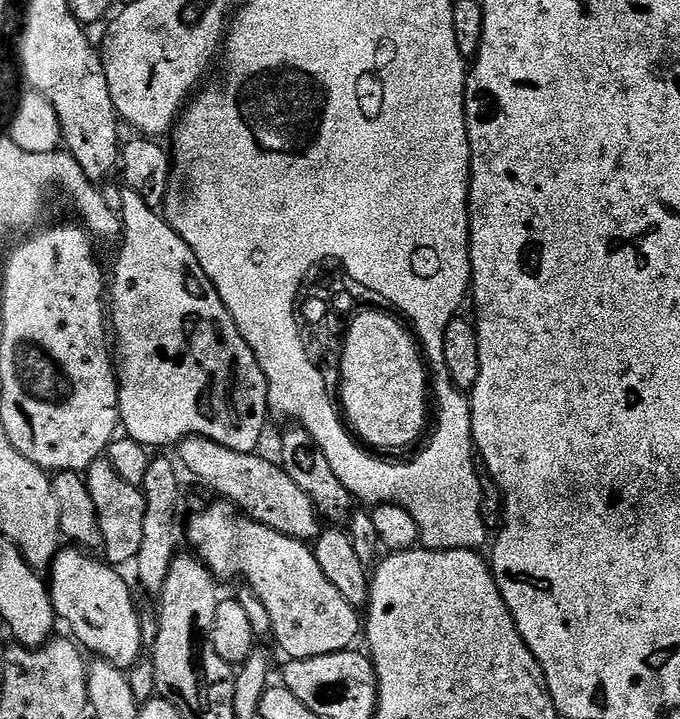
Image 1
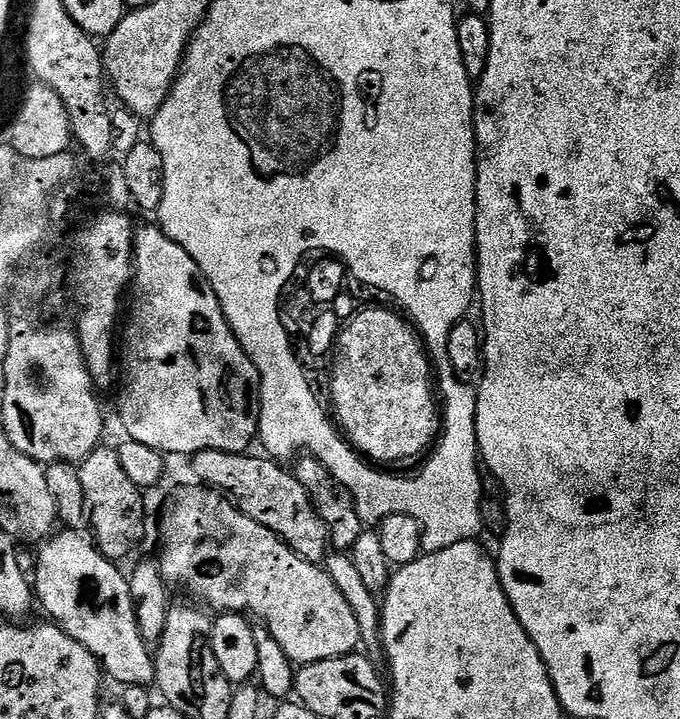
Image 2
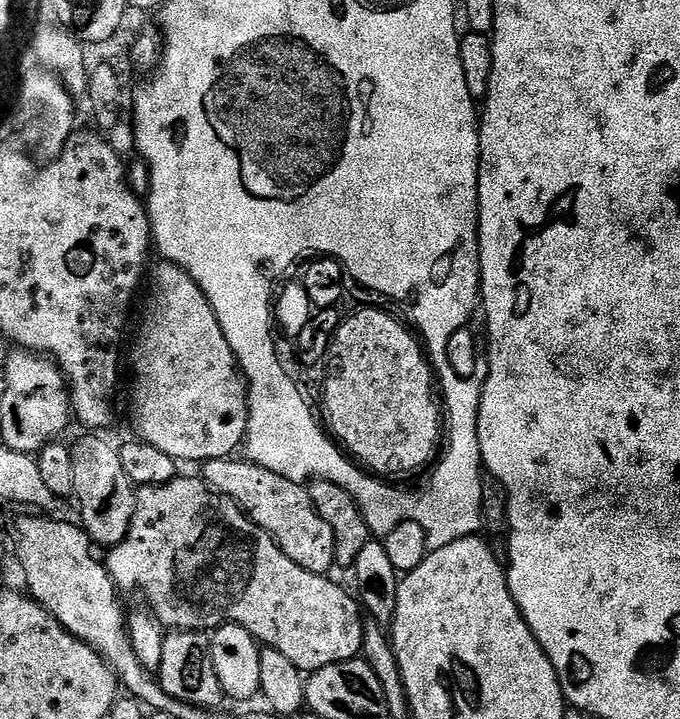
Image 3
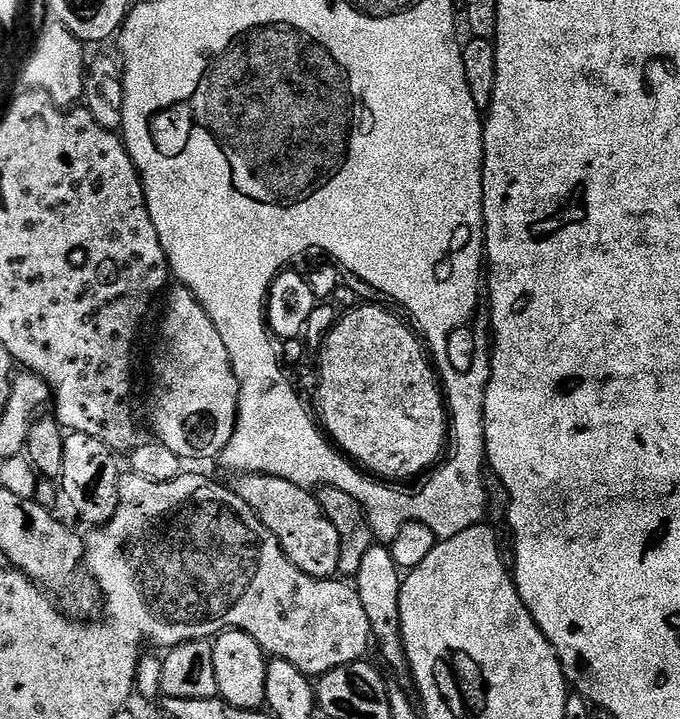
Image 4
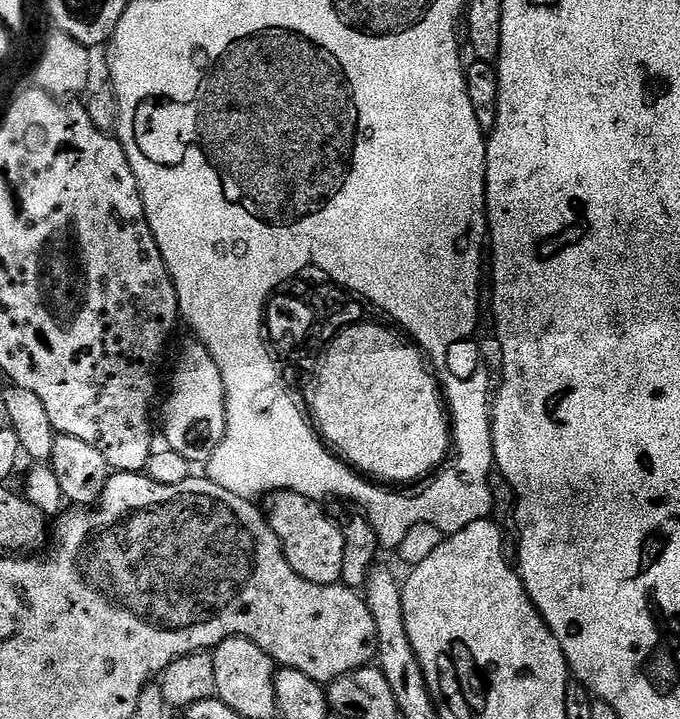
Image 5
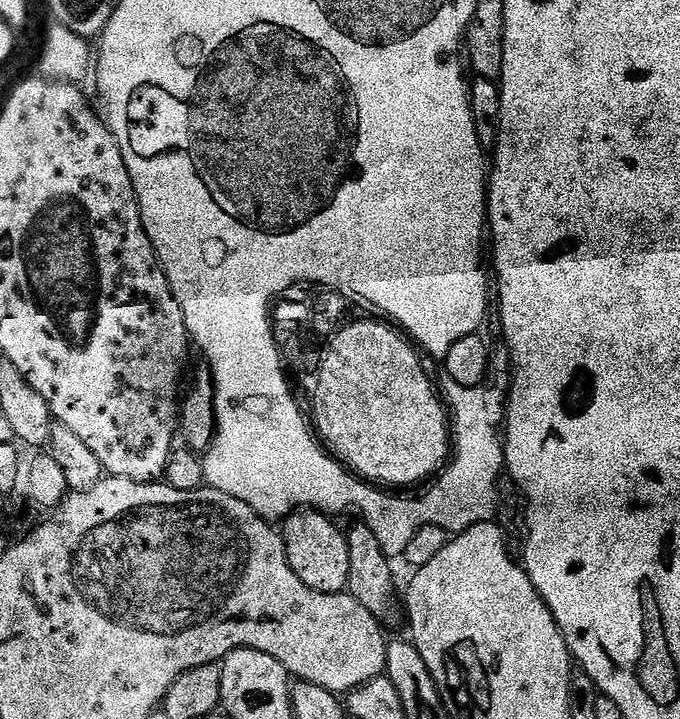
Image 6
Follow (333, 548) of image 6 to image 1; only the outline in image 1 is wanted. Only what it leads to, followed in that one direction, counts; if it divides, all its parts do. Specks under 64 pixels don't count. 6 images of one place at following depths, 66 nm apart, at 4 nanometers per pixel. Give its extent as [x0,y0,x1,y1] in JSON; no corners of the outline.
[178,436,322,542]

